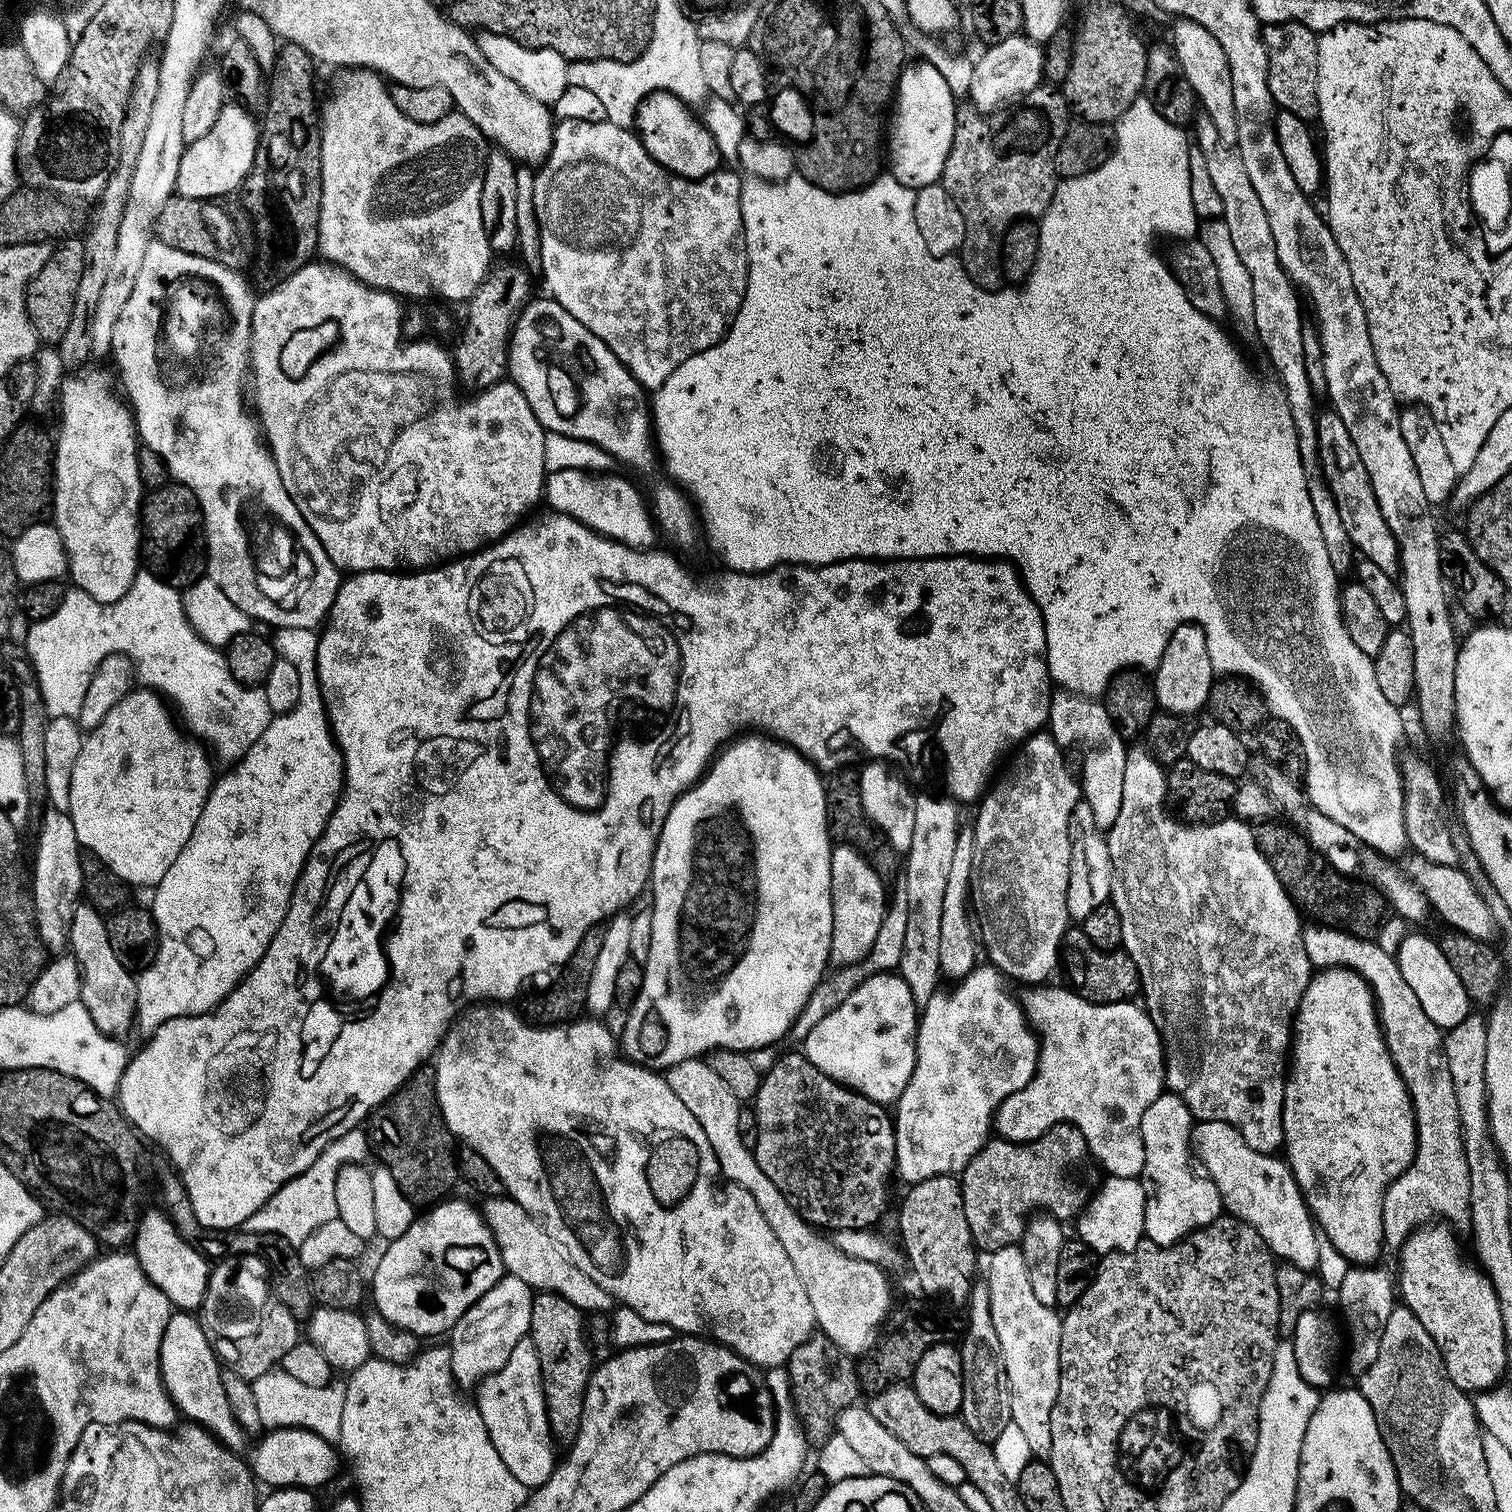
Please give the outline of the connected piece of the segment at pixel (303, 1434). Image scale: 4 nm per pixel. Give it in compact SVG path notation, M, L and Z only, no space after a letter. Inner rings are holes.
M273 1428L265 1431L260 1438L256 1449L252 1452L250 1467L253 1477L261 1485L269 1484L267 1487L272 1490L277 1488L317 1490L316 1488L322 1487L335 1474L336 1467L342 1464L337 1449L329 1441L305 1428Z

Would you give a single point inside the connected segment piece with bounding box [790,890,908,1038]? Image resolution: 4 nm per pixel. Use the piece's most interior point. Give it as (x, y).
(884, 956)

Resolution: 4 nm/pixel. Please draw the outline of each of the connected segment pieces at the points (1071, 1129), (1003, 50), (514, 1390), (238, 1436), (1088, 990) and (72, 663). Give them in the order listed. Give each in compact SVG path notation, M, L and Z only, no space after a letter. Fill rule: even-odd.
M1056 1124L1037 1140L1027 1144L1015 1144L1014 1141L1003 1138L989 1139L958 1176L972 1243L984 1254L1019 1245L1020 1239L1024 1237L1024 1227L1037 1210L1043 1210L1061 1222L1079 1217L1090 1199L1090 1188L1087 1188L1087 1184L1092 1168L1094 1169L1094 1161L1086 1138L1082 1130L1078 1130L1073 1124Z
M1017 34L1006 38L997 44L987 45L980 57L975 57L973 66L973 82L970 91L972 98L971 107L977 112L985 114L1003 109L1013 102L1019 101L1026 93L1032 92L1044 80L1044 50L1041 45L1032 40L1029 36Z
M530 1338L520 1340L506 1366L480 1381L474 1395L474 1407L480 1411L490 1442L494 1442L494 1450L498 1450L498 1458L506 1462L506 1470L529 1490L546 1483L558 1463L558 1456L552 1453L554 1441L548 1430L544 1387L540 1384L540 1363L534 1342Z
M173 1311L166 1322L166 1330L162 1330L160 1347L160 1380L164 1384L164 1391L185 1421L199 1424L226 1447L240 1450L246 1433L234 1418L230 1402L226 1402L226 1390L222 1390L219 1377L221 1371L216 1351L210 1346L199 1319L191 1311Z
M1072 926L1064 934L1062 945L1062 972L1068 975L1067 983L1071 991L1078 993L1083 1000L1092 1004L1117 1004L1123 1000L1131 1001L1132 996L1141 991L1140 975L1127 952L1103 952L1086 938L1083 927ZM1072 983L1072 984L1071 984Z
M140 574L118 602L99 604L97 600L90 598L90 594L72 586L65 591L62 606L58 606L58 610L54 610L50 618L29 623L26 656L36 672L47 714L49 717L76 718L91 676L98 669L99 663L107 655L119 653L132 661L135 679L139 683L141 680L145 689L155 690L161 697L171 701L174 708L176 703L175 711L178 716L180 711L181 716L179 719L184 719L213 753L216 751L227 762L241 760L250 750L250 746L254 746L254 742L262 738L262 730L266 730L274 714L263 691L256 686L239 684L230 674L225 653L219 647L213 647L204 641L192 628L191 622L181 609L181 593L173 588L175 587L171 583L151 574Z

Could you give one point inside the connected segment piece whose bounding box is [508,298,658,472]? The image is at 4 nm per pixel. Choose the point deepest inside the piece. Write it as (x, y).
(577, 387)

